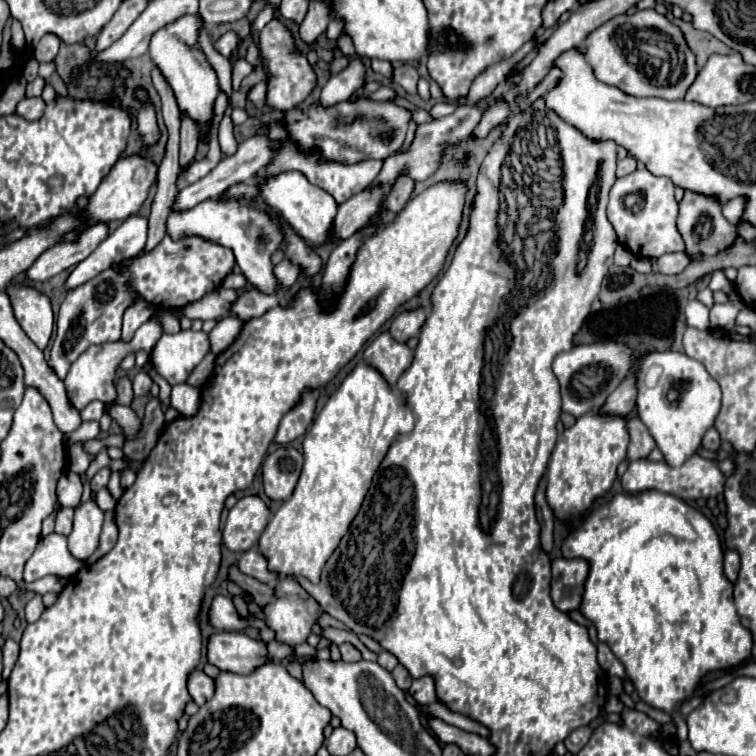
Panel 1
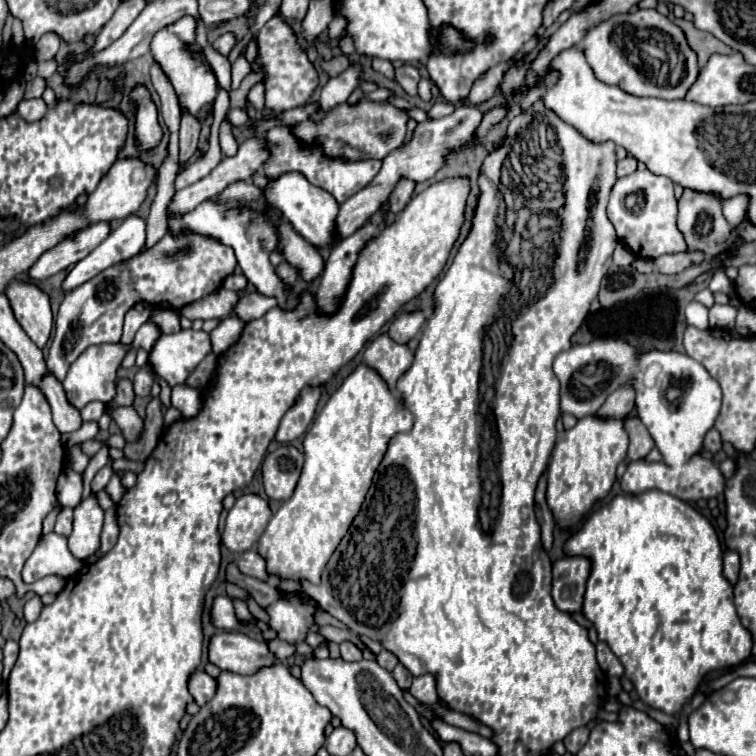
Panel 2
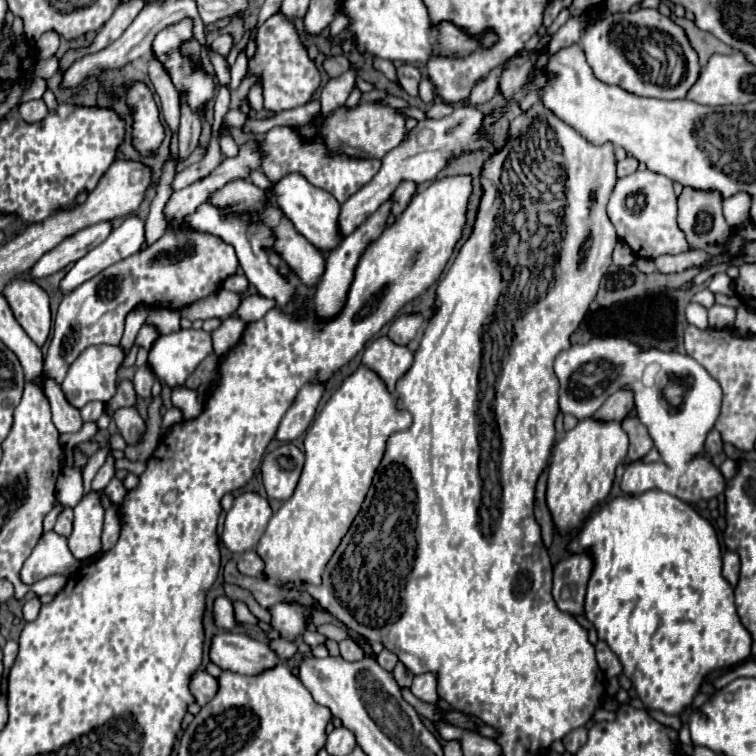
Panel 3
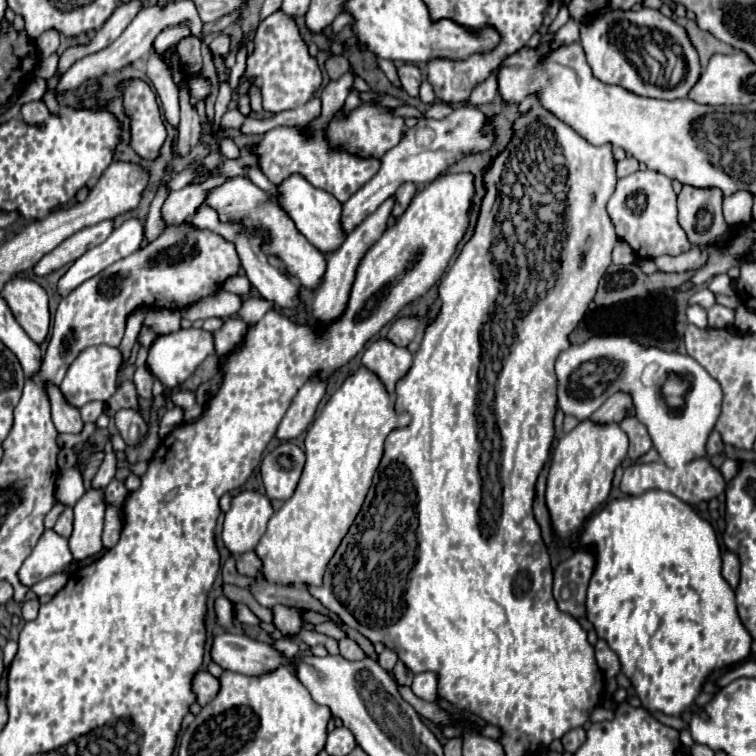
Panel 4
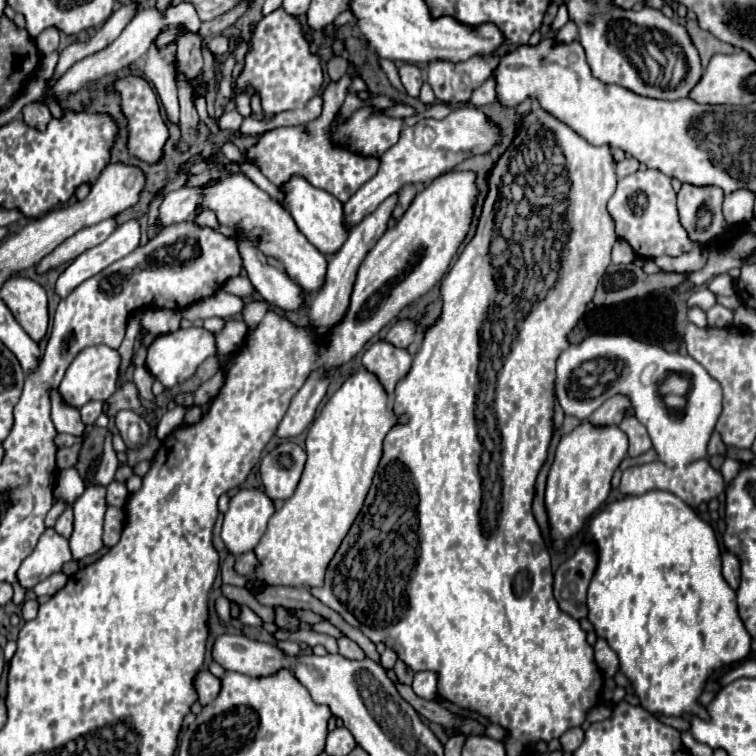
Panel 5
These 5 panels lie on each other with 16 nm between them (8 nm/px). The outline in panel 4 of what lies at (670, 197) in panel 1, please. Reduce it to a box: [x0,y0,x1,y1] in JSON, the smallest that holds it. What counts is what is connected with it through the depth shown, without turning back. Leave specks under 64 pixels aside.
[608,168,692,260]

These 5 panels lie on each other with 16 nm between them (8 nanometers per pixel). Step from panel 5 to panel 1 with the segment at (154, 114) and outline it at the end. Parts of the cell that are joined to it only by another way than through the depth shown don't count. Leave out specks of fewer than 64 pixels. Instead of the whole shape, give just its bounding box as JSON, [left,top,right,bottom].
[138,104,158,144]

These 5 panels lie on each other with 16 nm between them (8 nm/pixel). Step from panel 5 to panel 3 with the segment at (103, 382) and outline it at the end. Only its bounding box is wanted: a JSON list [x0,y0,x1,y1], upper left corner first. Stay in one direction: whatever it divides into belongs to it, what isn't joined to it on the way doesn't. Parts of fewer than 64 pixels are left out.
[62,344,126,408]

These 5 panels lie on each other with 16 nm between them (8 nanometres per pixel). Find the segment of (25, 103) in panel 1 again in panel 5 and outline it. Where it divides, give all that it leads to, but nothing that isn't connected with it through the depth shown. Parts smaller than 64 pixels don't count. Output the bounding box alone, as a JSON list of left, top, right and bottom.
[22,102,50,128]

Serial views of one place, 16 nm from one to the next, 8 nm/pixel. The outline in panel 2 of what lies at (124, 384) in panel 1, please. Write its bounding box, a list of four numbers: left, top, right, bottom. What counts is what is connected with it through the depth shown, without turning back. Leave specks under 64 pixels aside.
[108,378,134,408]

